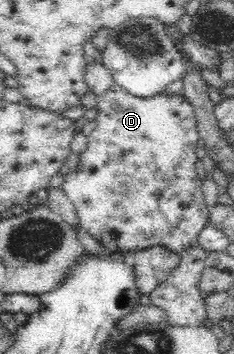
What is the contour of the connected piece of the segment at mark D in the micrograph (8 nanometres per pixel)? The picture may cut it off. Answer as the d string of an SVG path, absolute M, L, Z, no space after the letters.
M93 61L88 64L85 71L85 84L87 84L88 92L97 96L96 109L97 117L94 119L96 126L88 135L87 149L79 154L79 166L75 171L70 172L64 176L64 183L62 184L62 190L65 195L73 202L73 207L77 212L77 219L79 225L92 235L97 241L103 245L109 251L115 254L126 253L131 257L132 254L144 250L145 248L153 246L163 246L169 251L175 253L182 252L186 247L195 247L198 245L198 235L200 231L208 223L209 206L203 200L203 192L201 191L201 180L195 172L195 164L197 163L197 155L195 154L194 145L197 144L197 140L200 139L198 131L196 130L196 117L194 116L194 108L184 96L169 95L167 93L158 94L154 97L143 99L134 97L133 95L125 92L111 77L110 71L99 61Z

